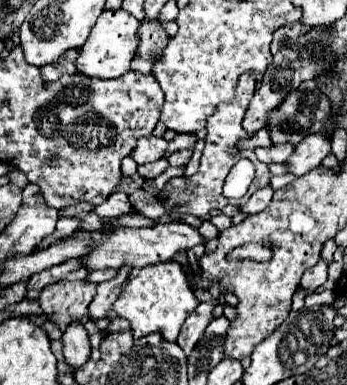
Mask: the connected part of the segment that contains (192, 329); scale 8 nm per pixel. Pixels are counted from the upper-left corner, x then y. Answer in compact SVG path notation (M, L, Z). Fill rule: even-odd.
M203 302L195 308L195 312L185 320L185 326L181 328L181 334L177 338L177 344L183 348L183 352L189 356L193 352L193 348L197 346L197 342L201 340L205 326L213 320L211 310L215 308L217 302Z

